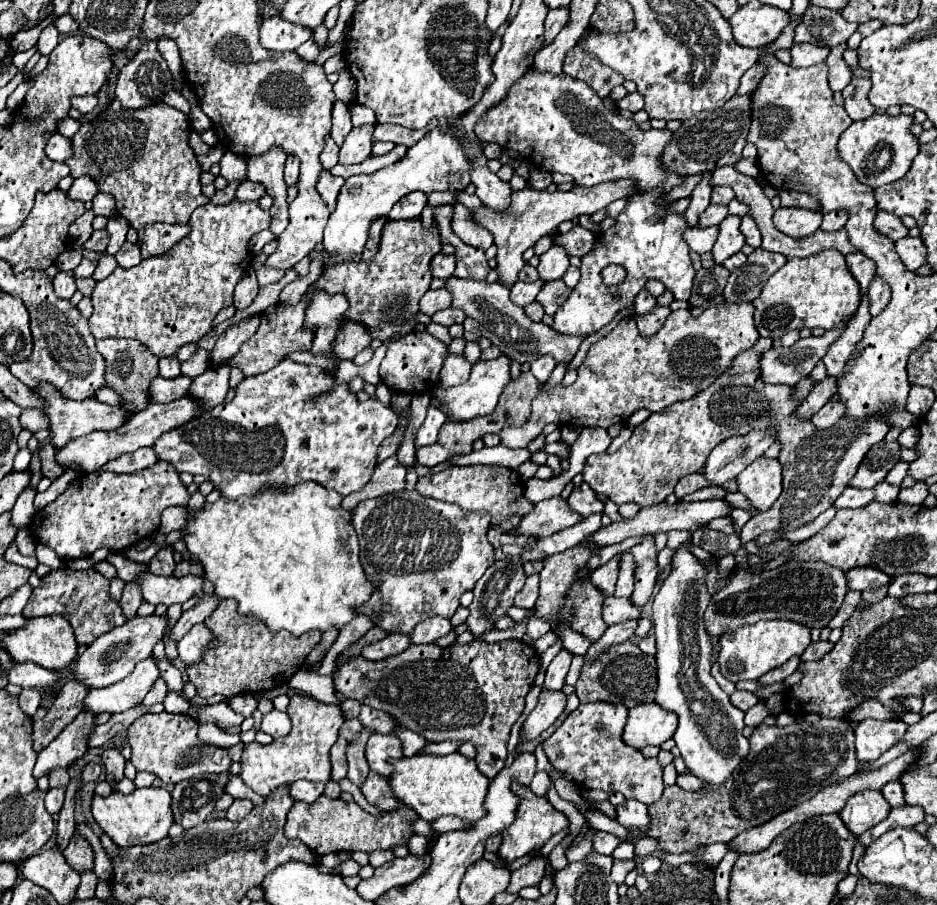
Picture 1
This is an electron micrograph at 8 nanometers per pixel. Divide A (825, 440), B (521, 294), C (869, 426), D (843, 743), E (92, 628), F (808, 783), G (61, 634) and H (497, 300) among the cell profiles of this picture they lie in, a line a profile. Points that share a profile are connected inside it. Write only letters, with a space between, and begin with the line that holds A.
A C
B
D F
E
G
H

